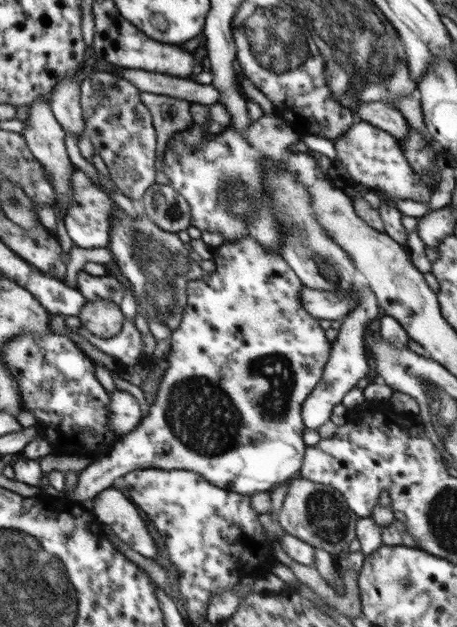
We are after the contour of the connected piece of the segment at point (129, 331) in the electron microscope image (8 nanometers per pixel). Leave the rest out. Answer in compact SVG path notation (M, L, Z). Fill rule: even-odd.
M124 319L124 323L119 334L113 336L112 339L106 340L91 334L85 327L71 329L71 332L77 332L86 338L95 348L99 348L101 352L111 355L117 362L127 366L133 366L139 362L145 361L141 354L143 341L141 341L141 333L135 327L133 320Z

